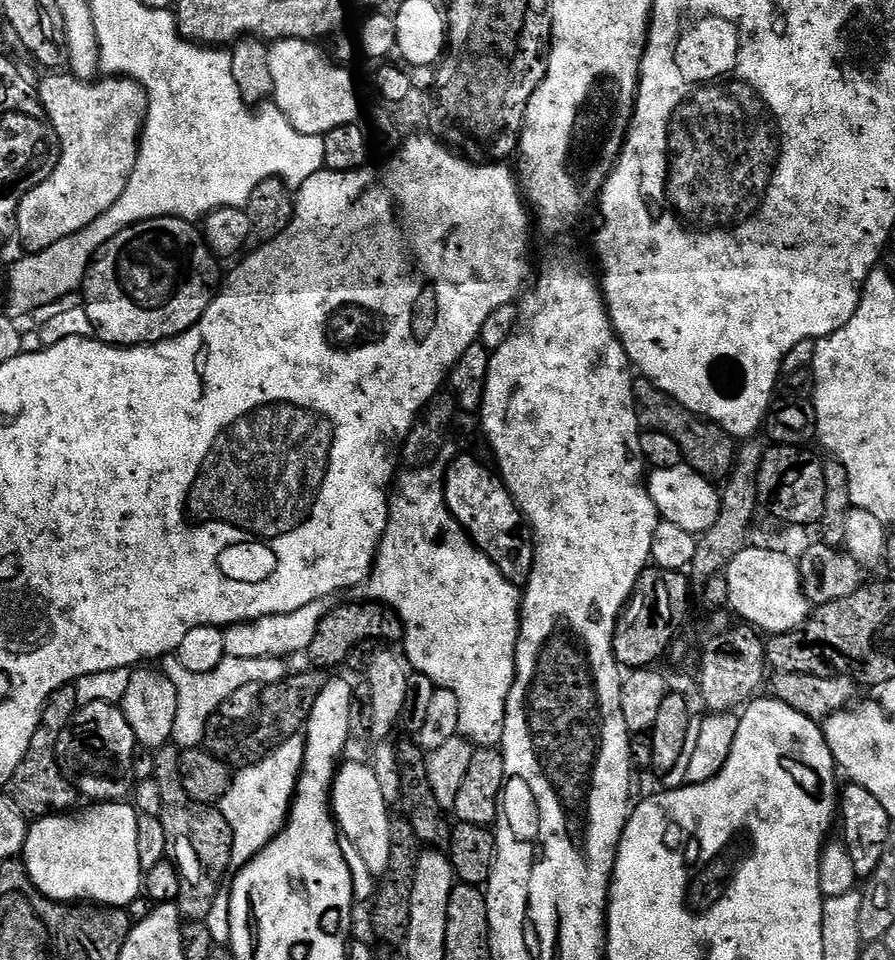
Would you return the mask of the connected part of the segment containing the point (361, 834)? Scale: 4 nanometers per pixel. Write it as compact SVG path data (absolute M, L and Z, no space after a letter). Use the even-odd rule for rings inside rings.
M341 763L336 770L336 780L332 784L332 814L341 835L354 844L370 874L375 878L383 876L386 866L390 866L390 826L393 813L388 813L390 801L378 786L376 771L367 763Z

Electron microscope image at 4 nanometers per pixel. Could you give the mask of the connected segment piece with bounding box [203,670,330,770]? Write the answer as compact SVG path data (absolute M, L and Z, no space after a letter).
M307 671L300 672L297 676L289 674L281 683L265 687L261 691L264 693L260 696L260 713L256 716L256 724L249 728L227 720L224 714L212 716L204 731L203 747L233 770L249 768L272 755L284 741L297 735L307 725L308 715L314 710L316 696L322 694L322 690L328 685L330 676L327 671Z

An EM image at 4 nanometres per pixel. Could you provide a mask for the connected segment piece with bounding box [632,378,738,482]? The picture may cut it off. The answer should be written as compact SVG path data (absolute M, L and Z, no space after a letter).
M640 378L633 383L632 393L636 403L636 417L641 429L646 432L666 434L666 438L674 438L678 442L678 450L682 450L684 463L690 465L698 476L713 482L723 481L736 465L737 441L711 420L705 420L686 410L672 396L667 396L658 386Z

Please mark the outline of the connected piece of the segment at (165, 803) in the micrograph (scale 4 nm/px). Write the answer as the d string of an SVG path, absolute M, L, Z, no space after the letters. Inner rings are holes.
M171 742L163 748L155 749L154 752L154 779L162 794L159 818L166 834L167 859L175 864L180 875L180 893L174 903L185 921L204 922L209 919L207 916L211 914L212 907L220 896L220 887L223 884L225 887L226 877L232 868L234 838L219 807L199 804L194 802L194 798L190 798L190 794L186 794L180 773L180 753L181 749Z

